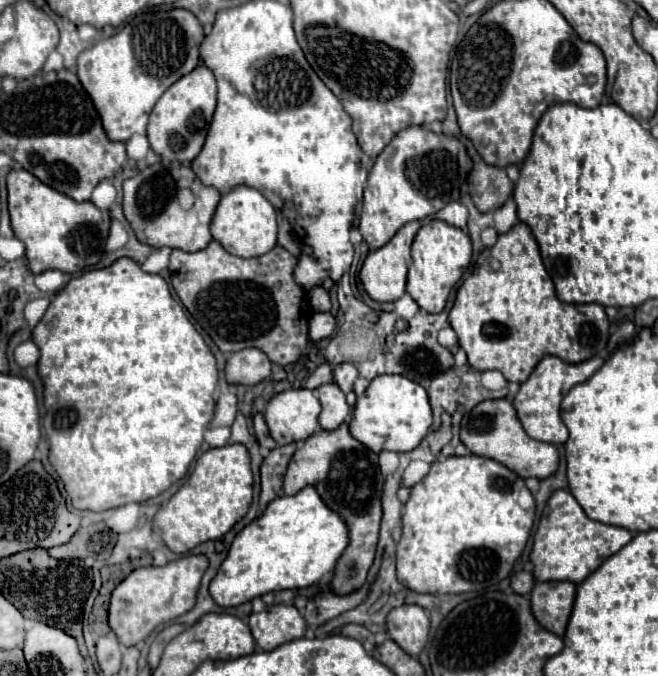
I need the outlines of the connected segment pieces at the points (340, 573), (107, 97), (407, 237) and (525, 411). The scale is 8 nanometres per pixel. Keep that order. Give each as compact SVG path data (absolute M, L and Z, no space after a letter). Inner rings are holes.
M342 423L334 431L322 429L316 435L312 435L312 439L306 439L304 443L298 445L284 475L286 495L298 493L306 485L314 485L320 497L328 503L328 507L338 511L348 523L350 545L338 559L336 575L332 579L332 591L336 591L338 595L346 595L366 581L368 569L376 553L378 529L382 519L380 499L384 489L384 477L378 467L378 455L350 435L348 423Z
M186 9L144 11L124 29L104 39L78 57L78 79L96 103L104 129L112 139L126 141L134 133L146 133L148 115L162 93L198 65L198 47L204 29Z
M418 221L406 223L384 247L374 249L368 253L362 269L360 269L360 281L366 289L366 293L374 299L374 301L396 301L406 293L406 273L408 273L408 263L410 263L410 245L412 239L416 237L416 231L420 229Z
M546 355L536 365L536 369L528 377L528 381L524 381L520 385L520 391L518 391L516 399L514 399L514 407L518 411L518 419L522 421L526 433L532 439L538 439L538 441L546 441L546 443L554 443L554 445L564 443L568 439L568 429L566 429L566 425L560 419L560 403L562 403L564 395L574 385L590 379L602 367L602 363L604 363L604 359L598 357L598 355L588 359L588 361L582 361L578 365L570 365L570 363L564 363L562 359L558 359L554 355Z

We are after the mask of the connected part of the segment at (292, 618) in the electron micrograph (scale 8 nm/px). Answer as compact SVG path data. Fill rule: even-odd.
M270 605L262 613L250 615L250 631L260 649L272 651L280 643L300 639L306 631L306 621L294 605Z

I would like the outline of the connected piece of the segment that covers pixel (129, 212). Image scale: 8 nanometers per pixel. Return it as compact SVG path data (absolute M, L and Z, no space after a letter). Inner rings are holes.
M152 165L140 171L136 177L124 181L124 215L134 227L136 237L140 243L160 247L172 247L182 251L200 251L210 241L210 221L220 201L220 193L214 187L204 187L196 181L196 175L188 167L174 167L174 165ZM190 187L196 195L196 205L192 209L182 209L176 201L176 189Z

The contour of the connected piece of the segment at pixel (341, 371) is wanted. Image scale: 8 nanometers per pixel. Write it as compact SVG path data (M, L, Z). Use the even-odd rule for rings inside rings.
M342 363L342 365L336 365L334 367L334 381L338 383L338 387L344 393L350 393L352 391L356 377L358 377L358 369L352 363Z

